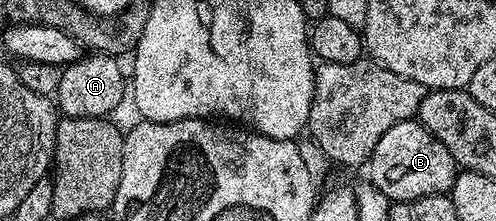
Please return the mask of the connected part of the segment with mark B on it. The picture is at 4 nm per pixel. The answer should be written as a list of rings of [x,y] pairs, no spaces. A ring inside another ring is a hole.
[[[416,118],[391,125],[391,129],[379,137],[379,145],[375,145],[371,153],[367,170],[368,182],[379,189],[379,193],[386,195],[393,203],[410,205],[419,197],[450,194],[459,174],[455,157],[447,153],[447,145],[436,139]]]

